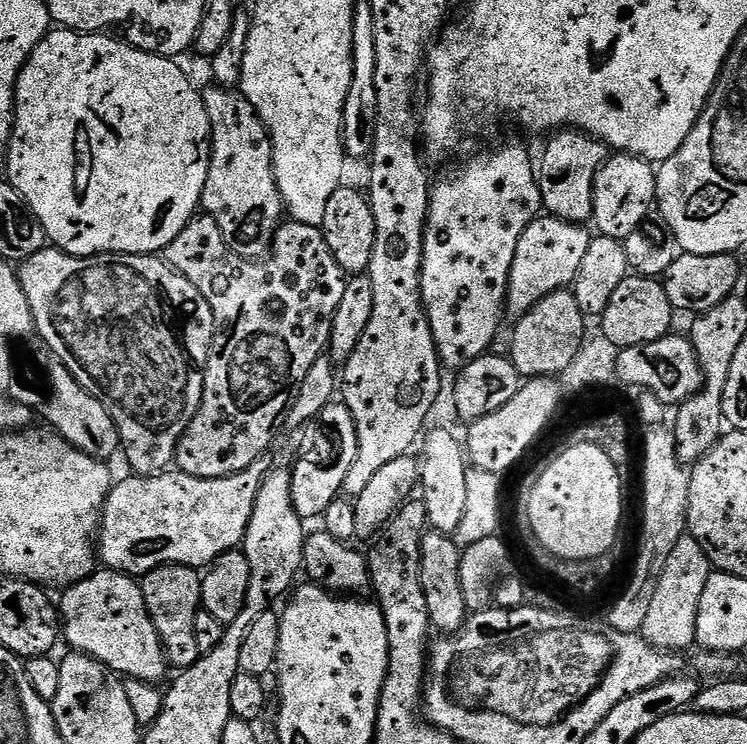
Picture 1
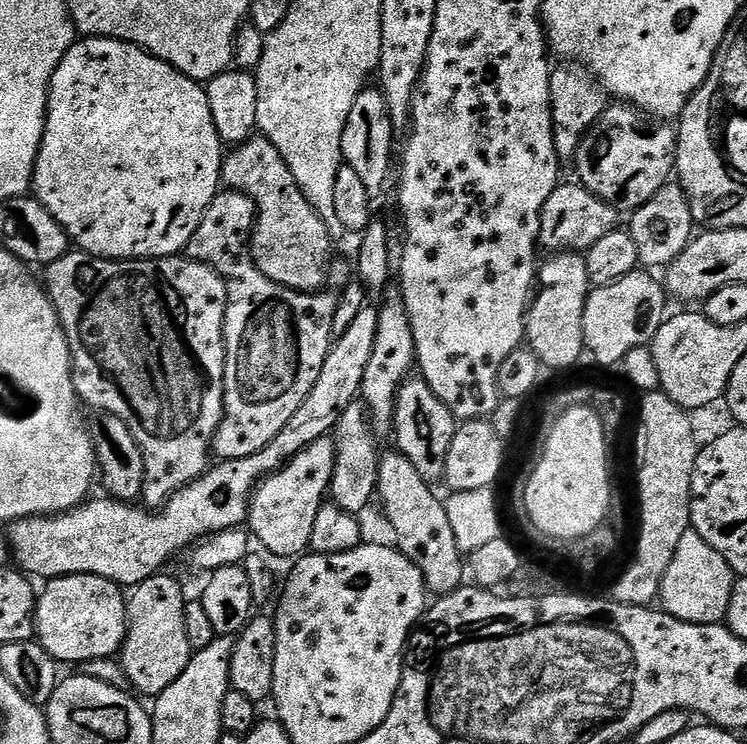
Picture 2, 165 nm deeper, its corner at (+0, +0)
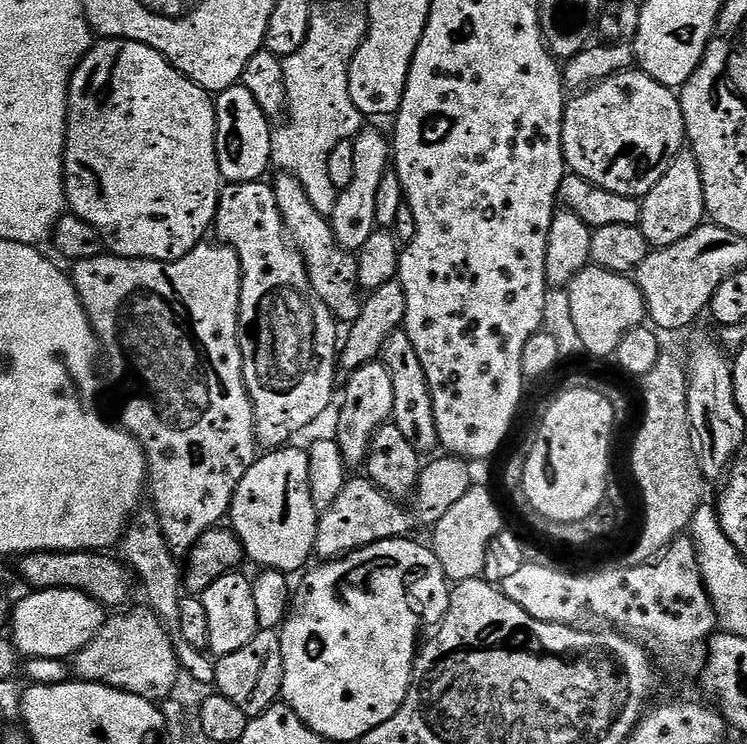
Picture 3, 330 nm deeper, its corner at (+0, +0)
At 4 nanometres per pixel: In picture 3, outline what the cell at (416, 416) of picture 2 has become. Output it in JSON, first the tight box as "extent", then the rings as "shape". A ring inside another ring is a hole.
{"extent":[382,330,438,454],"shape":[[[397,330],[388,335],[388,340],[382,347],[382,363],[390,370],[390,380],[394,382],[394,423],[398,430],[402,430],[402,434],[406,434],[417,452],[427,454],[438,444],[432,391],[428,385],[426,370],[422,370],[422,362],[418,362],[418,350],[414,350],[414,342],[410,342],[407,332]]]}

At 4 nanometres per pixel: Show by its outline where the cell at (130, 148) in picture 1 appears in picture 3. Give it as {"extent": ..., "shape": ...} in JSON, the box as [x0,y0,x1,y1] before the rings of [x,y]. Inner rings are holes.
{"extent":[64,38,221,260],"shape":[[[104,38],[99,42],[93,43],[91,50],[84,55],[83,60],[81,60],[79,66],[76,67],[76,71],[73,72],[72,81],[68,87],[68,136],[64,139],[64,195],[71,215],[82,218],[86,222],[90,222],[90,226],[97,228],[100,232],[100,236],[104,239],[105,249],[107,249],[111,255],[125,256],[128,260],[177,260],[186,254],[190,254],[190,250],[194,250],[197,244],[201,243],[201,241],[207,237],[204,236],[207,232],[209,235],[210,229],[216,223],[216,207],[220,201],[221,187],[220,167],[218,166],[218,158],[216,157],[216,106],[213,97],[205,92],[203,88],[199,88],[192,80],[187,80],[162,53],[158,50],[154,50],[150,46],[146,46],[142,42]]]}

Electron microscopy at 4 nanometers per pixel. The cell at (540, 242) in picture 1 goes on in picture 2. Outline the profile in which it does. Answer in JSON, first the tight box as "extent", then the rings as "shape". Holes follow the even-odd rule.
{"extent":[538,182,622,254],"shape":[[[579,182],[561,183],[550,194],[540,215],[540,238],[538,241],[545,253],[559,254],[573,250],[587,250],[598,242],[598,238],[606,238],[606,234],[617,231],[616,224],[622,220],[621,213],[604,200],[600,200],[589,188]]]}

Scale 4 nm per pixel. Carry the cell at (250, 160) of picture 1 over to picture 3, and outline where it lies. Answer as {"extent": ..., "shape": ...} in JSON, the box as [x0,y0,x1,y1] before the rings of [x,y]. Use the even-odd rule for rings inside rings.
{"extent":[274,171,362,326],"shape":[[[281,171],[279,175],[280,177],[274,180],[278,210],[282,214],[284,229],[291,236],[292,243],[304,255],[312,289],[316,291],[318,298],[322,298],[324,305],[332,311],[341,325],[351,326],[358,318],[362,305],[357,257],[338,246],[329,217],[314,210],[314,202],[310,202],[300,179],[285,171]]]}

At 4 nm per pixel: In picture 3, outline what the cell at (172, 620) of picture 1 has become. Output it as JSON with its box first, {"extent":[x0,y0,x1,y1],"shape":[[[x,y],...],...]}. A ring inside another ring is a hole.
{"extent":[74,606,182,702],"shape":[[[147,606],[133,612],[120,610],[105,619],[102,630],[90,638],[86,646],[74,657],[74,672],[81,681],[89,684],[105,684],[153,702],[163,702],[182,680],[182,669],[172,639],[162,621]]]}

